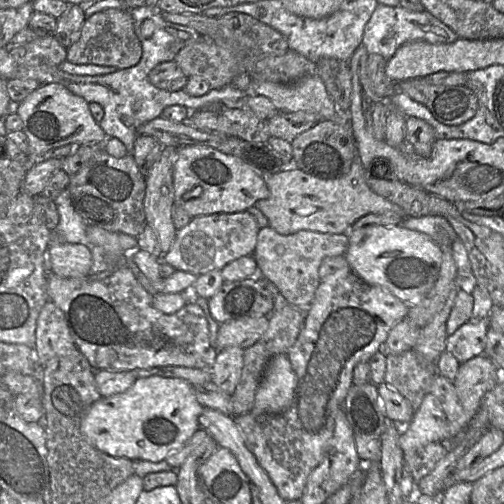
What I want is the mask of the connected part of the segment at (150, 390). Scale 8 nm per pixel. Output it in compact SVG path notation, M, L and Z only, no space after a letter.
M150 376L138 377L125 392L100 397L86 411L80 424L80 432L94 447L113 457L130 460L161 462L181 448L200 428L198 418L203 406L196 398L194 386L180 378Z

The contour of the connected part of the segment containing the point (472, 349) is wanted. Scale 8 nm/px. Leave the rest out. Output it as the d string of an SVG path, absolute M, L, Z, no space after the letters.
M470 319L461 325L453 334L447 338L445 351L453 354L461 363L485 353L487 332L489 330L488 319Z

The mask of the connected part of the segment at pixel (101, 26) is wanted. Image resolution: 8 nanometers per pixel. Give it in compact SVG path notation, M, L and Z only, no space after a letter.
M110 8L86 18L79 35L67 47L66 60L73 64L94 64L126 69L136 65L142 55L142 47L134 30L132 16L124 10Z

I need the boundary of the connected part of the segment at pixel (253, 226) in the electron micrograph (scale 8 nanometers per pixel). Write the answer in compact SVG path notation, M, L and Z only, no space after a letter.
M247 211L195 217L177 230L174 243L167 253L162 253L161 262L173 266L176 271L197 276L212 270L222 270L240 257L253 255L259 230L256 219Z

